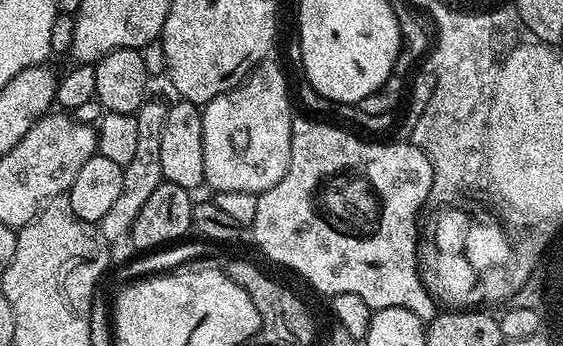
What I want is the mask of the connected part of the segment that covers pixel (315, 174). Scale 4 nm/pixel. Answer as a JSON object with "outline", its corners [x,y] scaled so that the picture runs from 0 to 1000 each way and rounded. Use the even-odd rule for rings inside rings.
{"outline":[[[520,338],[519,402],[515,405],[515,486],[508,486],[508,509],[487,543],[458,569],[458,613],[451,613],[451,636],[444,673],[455,685],[462,723],[476,746],[485,746],[497,769],[513,769],[526,792],[535,792],[568,850],[588,855],[593,850],[627,850],[643,855],[650,879],[663,899],[679,890],[721,890],[735,902],[755,936],[767,928],[778,905],[778,882],[758,850],[758,832],[746,803],[746,783],[739,766],[739,691],[742,685],[742,633],[753,604],[753,584],[767,540],[767,468],[753,436],[734,422],[730,408],[718,410],[645,410],[583,353],[552,353],[547,341]]]}

